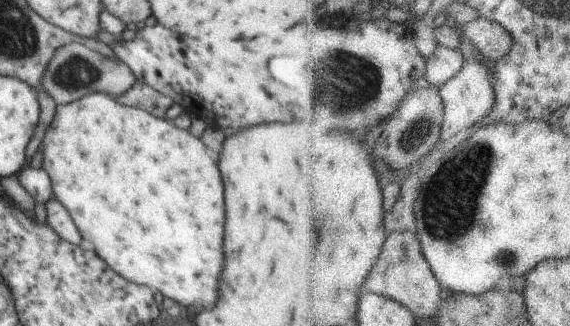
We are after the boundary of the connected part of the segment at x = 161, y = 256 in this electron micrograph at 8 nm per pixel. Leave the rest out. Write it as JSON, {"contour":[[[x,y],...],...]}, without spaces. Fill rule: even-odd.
{"contour":[[[104,92],[88,94],[70,104],[57,106],[52,124],[44,136],[42,144],[42,168],[52,182],[53,197],[64,204],[66,210],[70,210],[70,216],[82,236],[82,240],[94,244],[94,252],[106,264],[108,268],[114,268],[116,274],[128,282],[150,286],[154,292],[160,292],[166,298],[178,302],[182,306],[195,308],[212,308],[216,300],[220,298],[218,292],[218,280],[224,268],[224,218],[226,218],[226,206],[224,206],[224,184],[218,170],[218,164],[208,154],[207,146],[196,136],[192,136],[188,130],[178,128],[174,123],[165,118],[156,117],[146,110],[122,105],[115,97]]]}

